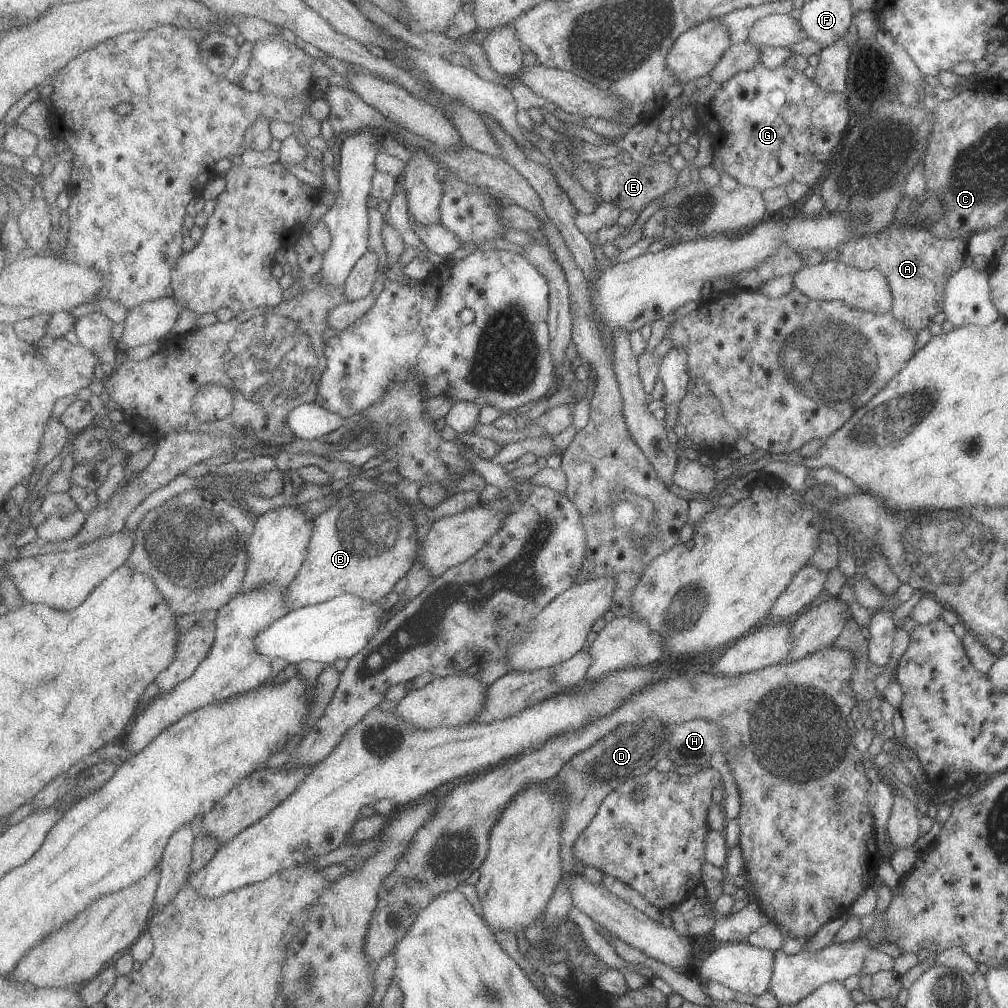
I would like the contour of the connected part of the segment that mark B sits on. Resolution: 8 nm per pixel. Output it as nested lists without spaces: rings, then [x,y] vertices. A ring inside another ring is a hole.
[[[381,486],[381,492],[371,490],[371,488],[365,492],[353,492],[351,495],[340,499],[336,504],[333,504],[319,516],[314,517],[314,520],[315,532],[313,532],[313,536],[311,536],[311,546],[309,546],[307,562],[303,564],[303,568],[301,568],[301,572],[299,572],[297,578],[292,580],[291,584],[289,584],[289,590],[287,590],[287,596],[285,596],[287,608],[291,611],[301,607],[318,605],[319,603],[333,600],[335,597],[344,594],[355,594],[355,596],[359,596],[359,598],[363,598],[363,600],[367,600],[367,602],[377,602],[380,598],[383,598],[383,596],[387,596],[391,590],[394,590],[395,586],[397,586],[397,582],[409,574],[409,570],[413,568],[415,561],[418,560],[420,540],[416,522],[414,521],[413,516],[411,516],[411,512],[403,506],[403,501],[399,497],[396,497],[393,492],[389,492],[389,490],[383,492],[383,486]]]

